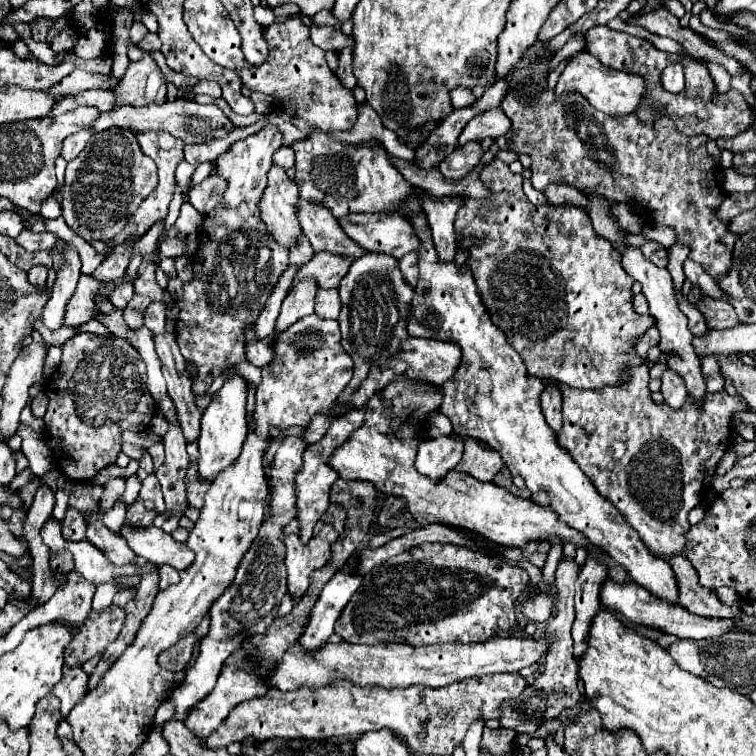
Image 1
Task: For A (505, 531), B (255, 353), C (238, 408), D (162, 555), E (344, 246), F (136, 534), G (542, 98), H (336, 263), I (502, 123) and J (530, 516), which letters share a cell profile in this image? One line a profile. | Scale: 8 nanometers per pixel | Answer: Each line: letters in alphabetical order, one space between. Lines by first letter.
A J
B
C
D F
E
G
H
I

